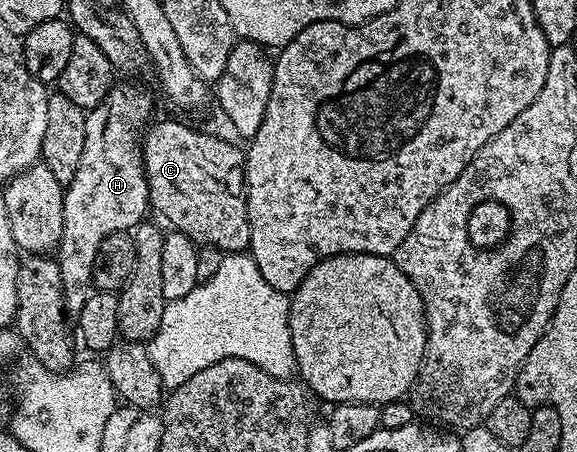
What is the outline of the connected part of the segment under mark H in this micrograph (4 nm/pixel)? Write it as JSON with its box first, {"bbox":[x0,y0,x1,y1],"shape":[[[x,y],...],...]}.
{"bbox":[58,81,153,313],"shape":[[[126,81],[130,83],[120,83],[117,82],[115,86],[113,86],[112,90],[108,92],[108,95],[106,98],[102,100],[98,104],[97,107],[91,108],[86,114],[86,145],[82,145],[82,157],[78,161],[78,173],[74,173],[74,181],[70,181],[69,183],[66,184],[66,190],[64,192],[64,208],[62,209],[62,237],[60,238],[60,245],[58,248],[58,262],[60,264],[60,272],[62,273],[62,285],[64,286],[64,305],[65,308],[69,312],[75,313],[78,312],[82,309],[82,305],[86,305],[86,297],[88,295],[91,295],[94,288],[92,286],[92,274],[94,273],[94,257],[98,257],[98,249],[102,245],[102,241],[104,238],[107,237],[107,235],[113,235],[114,233],[118,233],[119,231],[128,231],[129,229],[135,228],[136,224],[141,222],[145,218],[144,214],[149,214],[150,211],[150,204],[148,202],[148,186],[146,185],[146,177],[144,176],[144,149],[142,146],[142,136],[145,134],[146,128],[149,126],[150,120],[153,118],[152,115],[152,99],[150,96],[147,95],[146,92],[143,91],[142,88],[140,87],[135,87],[134,84],[135,82],[132,81]]]}

